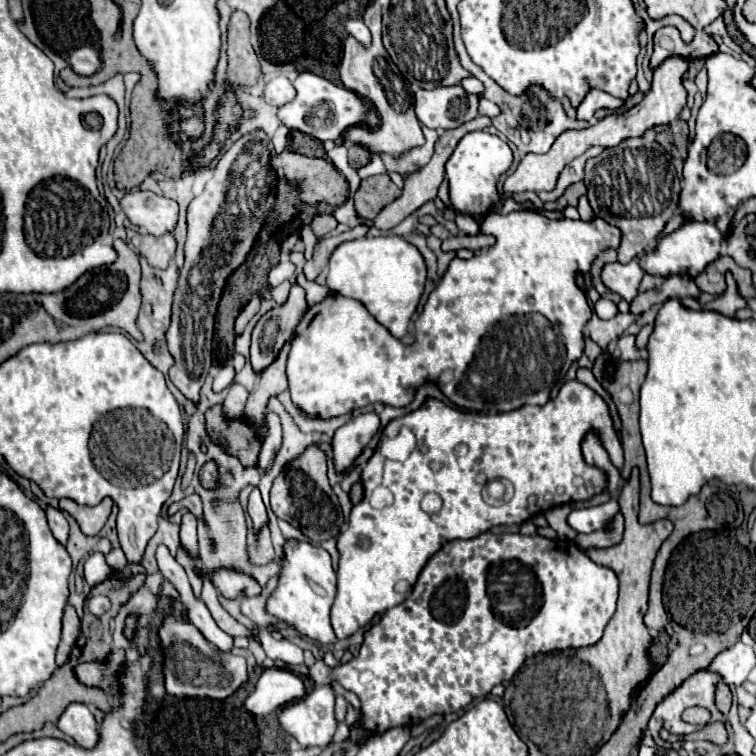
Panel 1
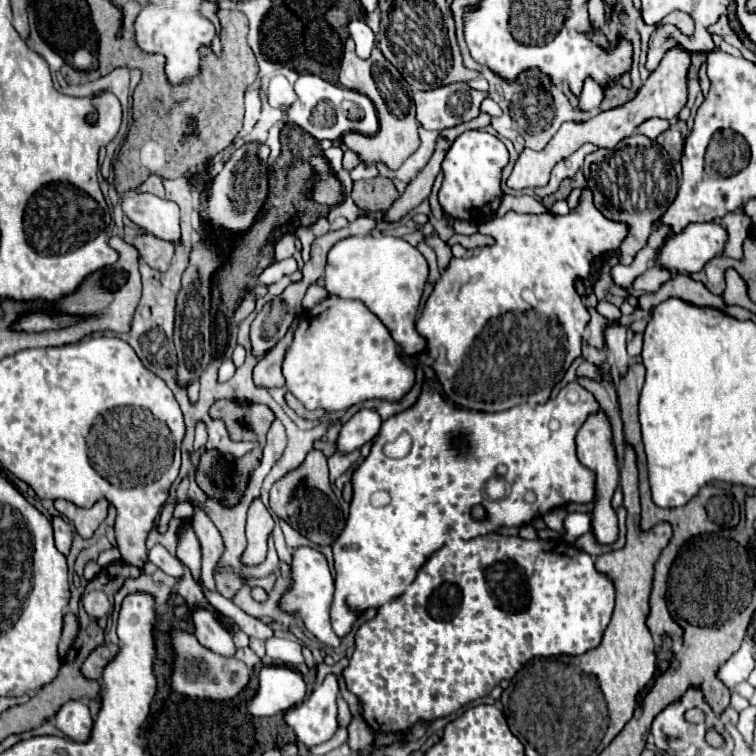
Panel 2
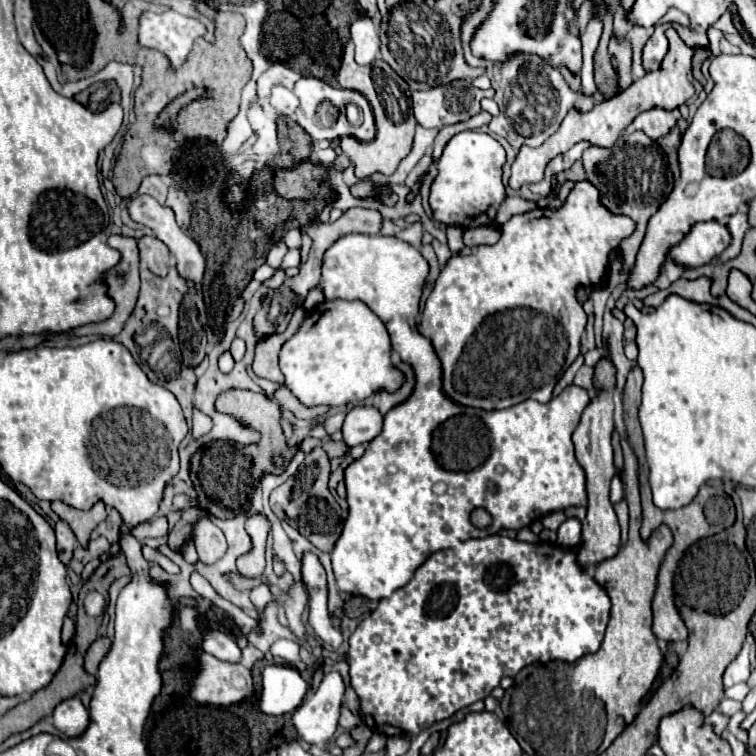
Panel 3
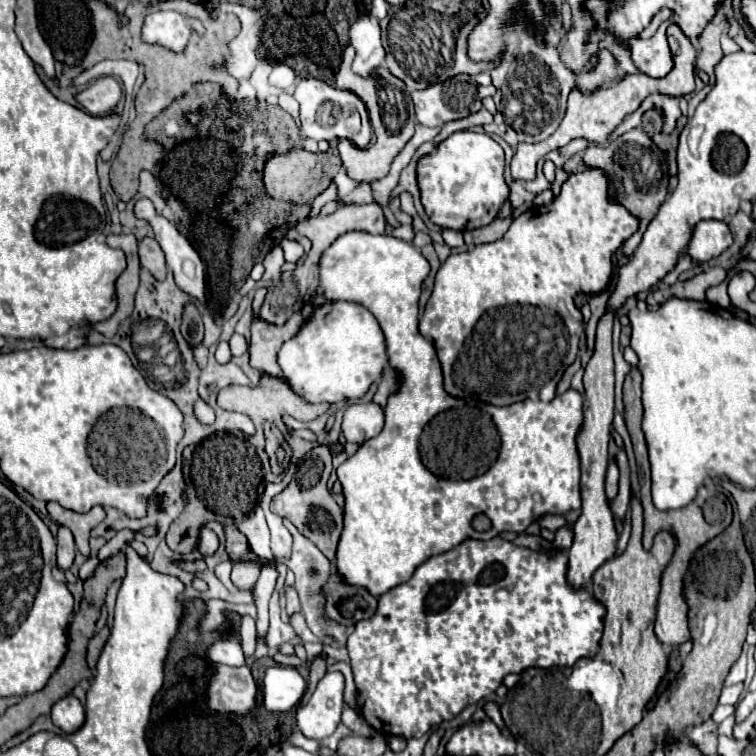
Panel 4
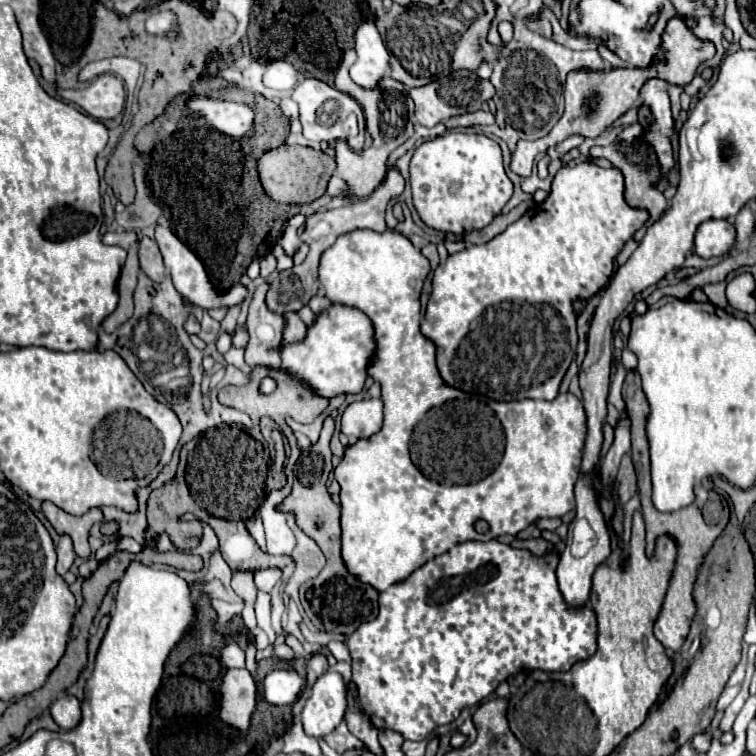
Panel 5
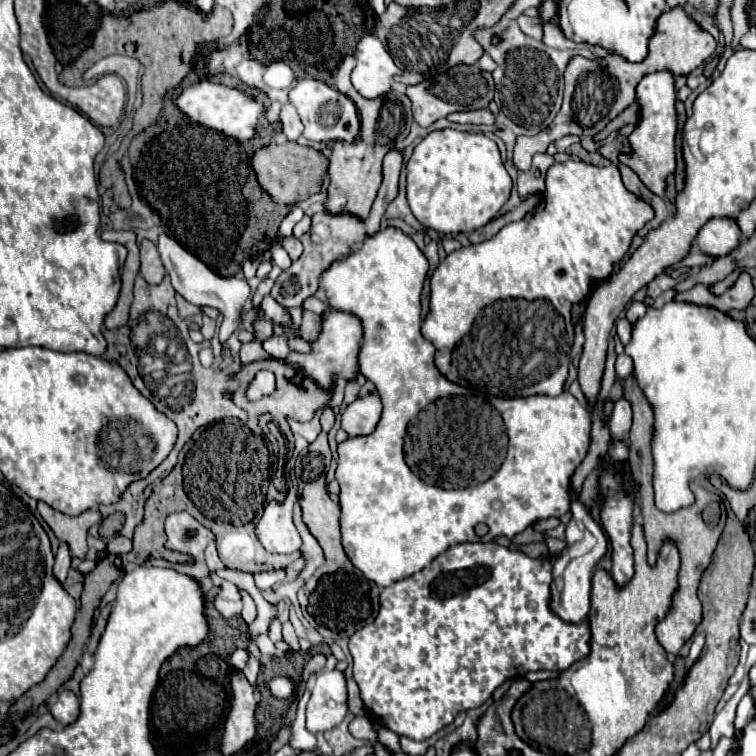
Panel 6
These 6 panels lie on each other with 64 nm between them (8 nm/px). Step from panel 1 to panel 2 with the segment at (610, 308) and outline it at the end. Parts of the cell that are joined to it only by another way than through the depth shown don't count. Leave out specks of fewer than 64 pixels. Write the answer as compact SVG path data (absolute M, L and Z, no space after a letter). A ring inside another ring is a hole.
M600 302L596 310L598 310L604 318L608 318L608 320L618 320L618 318L622 316L622 312L620 312L614 304L610 304L610 302Z

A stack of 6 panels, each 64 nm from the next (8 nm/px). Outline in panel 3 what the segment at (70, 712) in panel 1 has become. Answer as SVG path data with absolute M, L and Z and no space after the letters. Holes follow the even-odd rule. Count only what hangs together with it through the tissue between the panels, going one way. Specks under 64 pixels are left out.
M74 696L74 698L68 698L68 700L60 702L54 708L52 722L68 738L74 738L74 736L80 736L86 730L90 718L88 718L88 710L84 708L84 704Z

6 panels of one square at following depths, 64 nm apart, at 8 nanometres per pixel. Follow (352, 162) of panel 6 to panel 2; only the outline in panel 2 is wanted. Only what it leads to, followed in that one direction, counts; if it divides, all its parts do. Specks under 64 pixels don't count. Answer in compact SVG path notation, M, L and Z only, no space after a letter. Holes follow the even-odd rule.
M348 38L346 50L343 51L340 62L340 84L344 88L366 94L374 102L378 122L380 122L380 130L376 132L376 136L362 136L356 132L344 134L342 136L344 146L348 146L348 150L354 150L364 166L380 162L380 164L386 164L390 170L398 170L402 166L402 162L420 146L418 122L412 112L412 90L410 90L408 82L382 56L382 52L378 48L374 48L374 52L368 60L360 60L354 52L354 42Z

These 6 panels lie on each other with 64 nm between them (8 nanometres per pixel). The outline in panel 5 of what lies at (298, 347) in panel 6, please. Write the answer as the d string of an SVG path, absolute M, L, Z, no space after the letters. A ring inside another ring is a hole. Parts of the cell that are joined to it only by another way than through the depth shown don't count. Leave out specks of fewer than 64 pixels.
M288 312L282 316L286 320L282 344L296 344L296 342L304 340L304 336L306 336L306 326L304 326L304 322L300 320L300 316L298 316L296 312Z

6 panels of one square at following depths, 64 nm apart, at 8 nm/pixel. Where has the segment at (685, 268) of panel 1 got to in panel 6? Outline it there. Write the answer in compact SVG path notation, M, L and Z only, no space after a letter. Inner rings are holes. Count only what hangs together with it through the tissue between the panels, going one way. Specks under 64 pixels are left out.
M712 218L706 222L698 236L696 246L708 256L726 256L740 246L740 228L732 218Z

